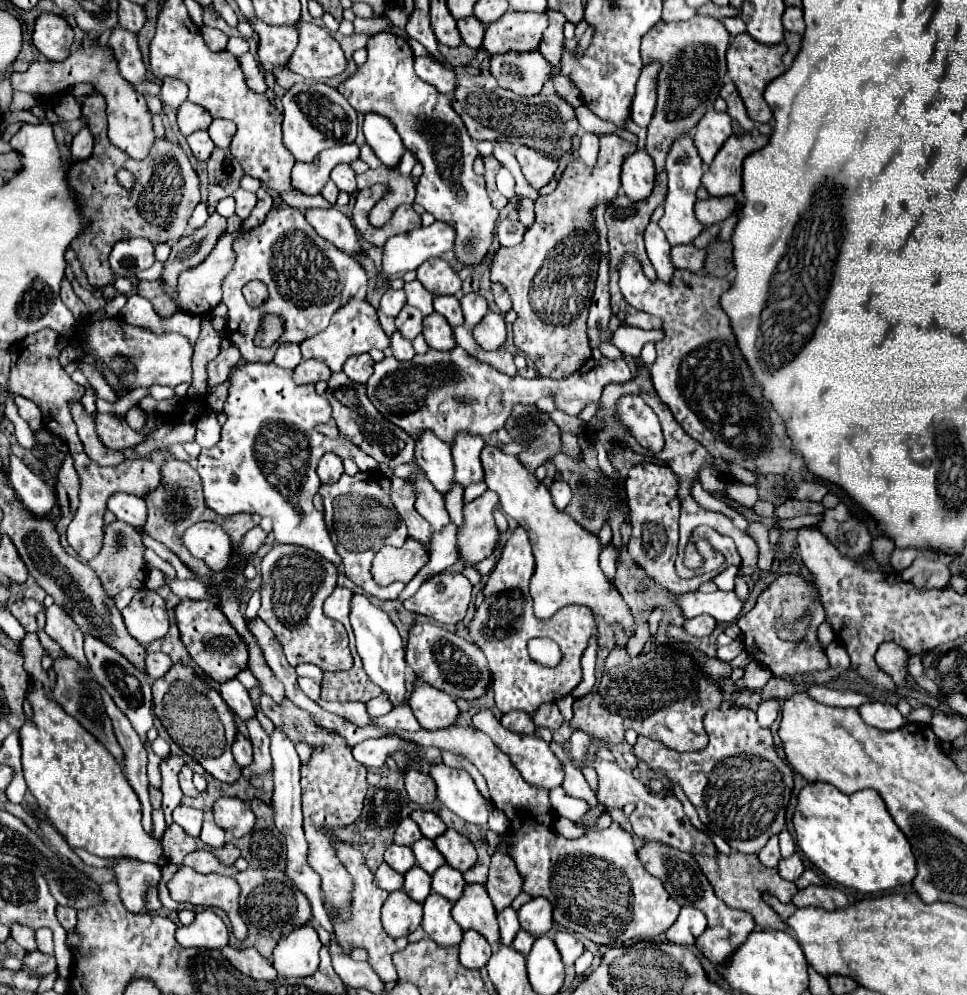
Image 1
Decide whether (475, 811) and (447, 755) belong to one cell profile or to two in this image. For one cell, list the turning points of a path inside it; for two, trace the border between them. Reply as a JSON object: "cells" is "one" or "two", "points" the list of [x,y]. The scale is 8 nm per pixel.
{"cells":"two","points":[[443,762],[449,768],[458,768],[468,772],[474,779],[480,794],[490,802]]}

